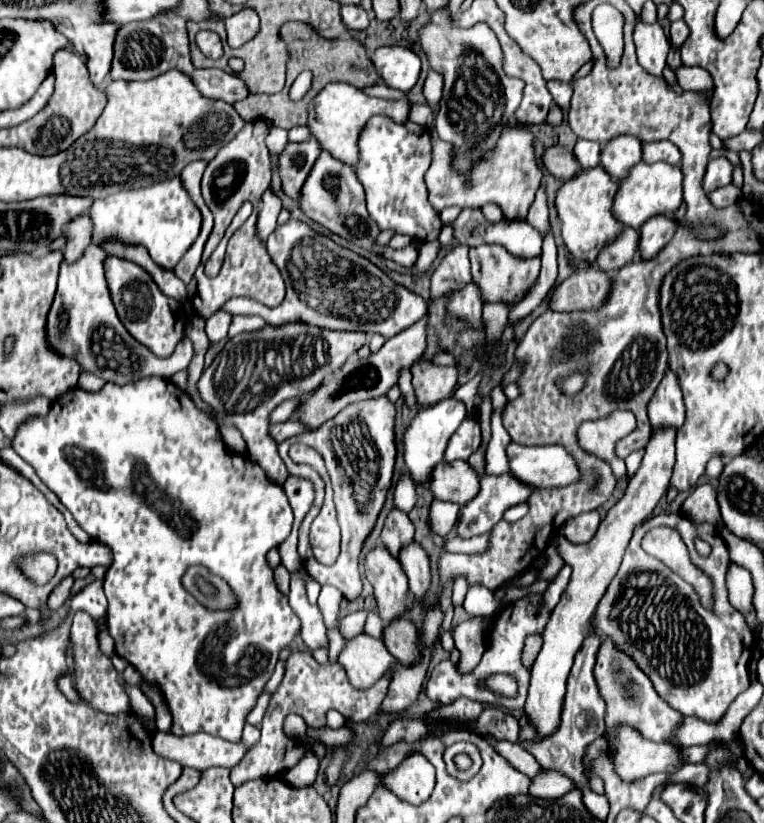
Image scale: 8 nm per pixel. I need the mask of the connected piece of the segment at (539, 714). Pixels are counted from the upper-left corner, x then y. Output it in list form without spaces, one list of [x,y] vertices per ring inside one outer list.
[[[656,431],[656,435],[650,437],[642,465],[630,479],[624,497],[608,511],[596,535],[588,543],[574,545],[568,539],[562,539],[562,535],[556,535],[556,549],[564,559],[564,563],[572,567],[572,577],[568,581],[568,587],[564,589],[564,595],[560,597],[560,603],[552,611],[548,625],[544,627],[544,635],[542,635],[544,645],[536,657],[530,675],[526,713],[540,737],[554,733],[560,723],[562,699],[566,693],[566,677],[570,673],[574,655],[580,649],[584,635],[592,631],[590,619],[594,615],[594,609],[620,567],[624,549],[632,537],[634,527],[638,527],[642,521],[648,519],[648,515],[652,513],[652,509],[668,489],[672,467],[674,467],[674,439],[676,439],[674,431]]]

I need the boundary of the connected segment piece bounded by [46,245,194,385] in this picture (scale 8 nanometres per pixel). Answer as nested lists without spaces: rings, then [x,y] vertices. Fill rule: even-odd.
[[[88,245],[78,261],[60,263],[58,275],[58,291],[48,313],[48,341],[52,347],[68,357],[74,357],[84,371],[92,371],[102,379],[114,381],[118,385],[130,383],[134,379],[142,379],[148,375],[160,375],[170,379],[174,373],[188,367],[194,347],[188,337],[184,337],[176,351],[162,359],[152,355],[144,345],[140,345],[120,323],[116,311],[112,309],[110,291],[104,279],[104,259],[108,253],[96,245]],[[102,329],[112,329],[114,335],[100,335]]]

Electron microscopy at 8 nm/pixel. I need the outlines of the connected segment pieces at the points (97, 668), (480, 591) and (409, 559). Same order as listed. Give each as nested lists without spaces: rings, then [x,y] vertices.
[[[76,613],[74,615],[74,625],[72,625],[72,643],[74,643],[74,687],[80,695],[80,699],[94,707],[96,711],[102,713],[120,713],[120,711],[130,711],[130,701],[128,695],[124,693],[122,683],[118,681],[118,673],[112,667],[110,657],[106,657],[100,651],[98,643],[98,629],[94,623],[88,623],[86,613]]]
[[[482,585],[470,587],[464,599],[464,609],[470,617],[488,617],[501,609],[501,602],[494,599],[494,592]]]
[[[412,541],[408,543],[408,547],[400,549],[398,561],[408,577],[410,591],[416,597],[422,597],[430,585],[430,565],[428,565],[428,557],[424,549],[416,541]]]

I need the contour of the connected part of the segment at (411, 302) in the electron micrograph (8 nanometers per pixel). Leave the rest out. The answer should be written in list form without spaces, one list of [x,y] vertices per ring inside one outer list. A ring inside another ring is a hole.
[[[290,219],[288,223],[276,227],[276,231],[268,237],[266,251],[286,281],[284,301],[278,307],[268,309],[266,305],[254,303],[254,299],[234,297],[224,303],[222,311],[230,315],[258,315],[272,325],[302,321],[320,329],[380,333],[386,339],[396,335],[396,331],[404,331],[404,327],[410,327],[416,319],[424,319],[424,315],[428,315],[428,303],[420,295],[394,283],[374,263],[312,231],[306,223]],[[302,295],[316,295],[322,299],[332,297],[334,301],[326,301],[326,305],[320,301],[320,307],[310,307]]]

